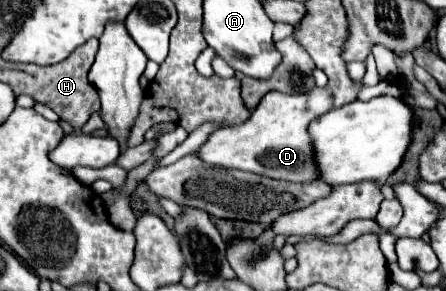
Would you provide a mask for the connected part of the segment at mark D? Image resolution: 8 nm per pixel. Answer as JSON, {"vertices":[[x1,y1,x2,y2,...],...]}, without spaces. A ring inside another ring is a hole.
{"vertices":[[316,87,312,89,312,93,304,95,286,95,272,91,260,101,260,105,254,109,252,117,246,123,234,127,220,127,214,133,210,133,206,143,200,145,200,149,196,151,196,155,210,167,240,169,296,183,314,181,318,179,318,173,306,129,314,117,330,109,332,95,326,87]]}

